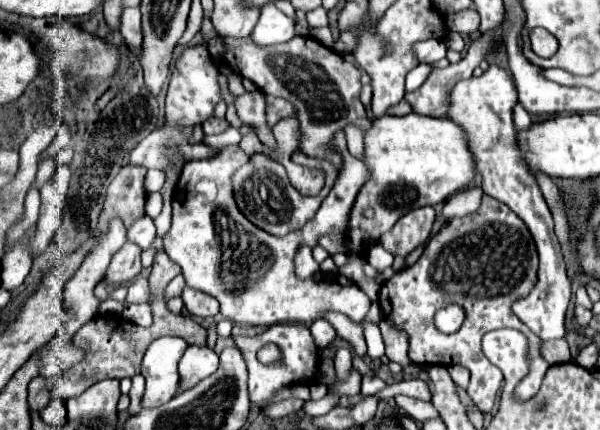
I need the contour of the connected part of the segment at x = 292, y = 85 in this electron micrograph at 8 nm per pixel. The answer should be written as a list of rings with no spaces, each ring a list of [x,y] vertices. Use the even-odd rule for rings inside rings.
[[[294,36],[290,42],[268,48],[256,46],[250,38],[224,38],[224,42],[224,62],[232,72],[252,80],[260,92],[284,98],[296,108],[294,118],[300,122],[298,150],[310,158],[324,158],[332,162],[336,172],[340,172],[342,156],[332,146],[336,132],[344,130],[348,124],[358,126],[362,132],[372,126],[372,120],[360,102],[362,72],[312,36]]]

